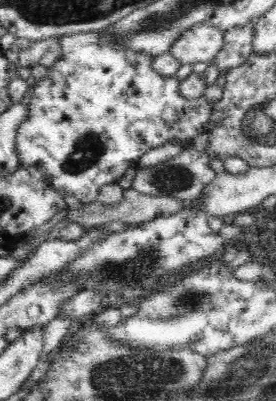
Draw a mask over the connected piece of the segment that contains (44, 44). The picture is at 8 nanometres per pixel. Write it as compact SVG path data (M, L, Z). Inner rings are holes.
M49 37L40 41L31 42L30 47L20 49L17 66L31 67L41 65L49 68L61 61L63 57L62 42L59 37Z

